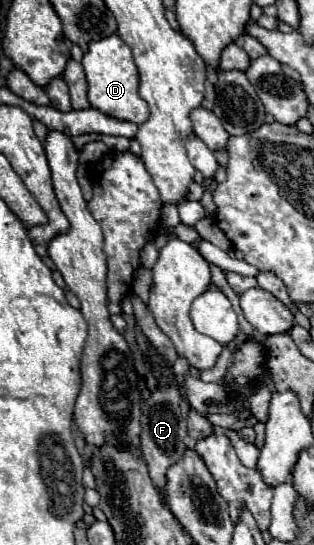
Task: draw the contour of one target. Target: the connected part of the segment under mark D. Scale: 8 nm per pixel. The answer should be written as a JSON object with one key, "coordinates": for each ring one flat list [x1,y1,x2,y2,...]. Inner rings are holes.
{"coordinates":[[112,33,100,41,92,41,88,45,88,53,82,57,82,65,88,79,88,101,94,109,102,111,108,117,116,117,120,121,130,121,142,125,148,119,148,107,138,97,138,69,134,65,134,57,130,47]]}

